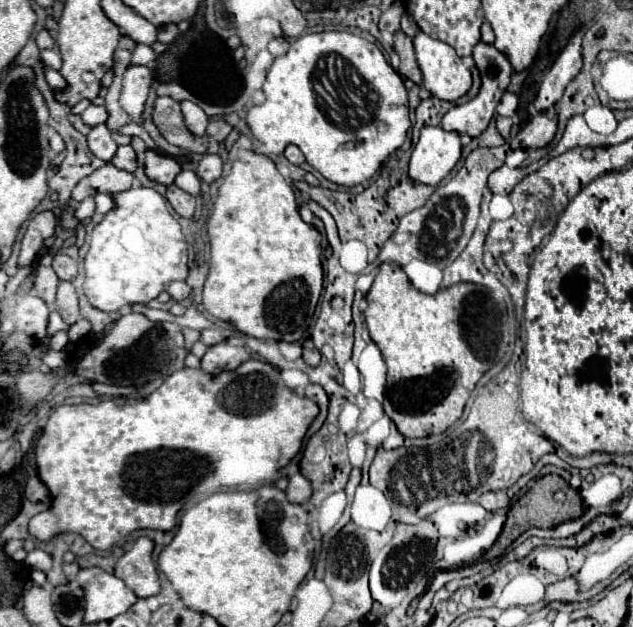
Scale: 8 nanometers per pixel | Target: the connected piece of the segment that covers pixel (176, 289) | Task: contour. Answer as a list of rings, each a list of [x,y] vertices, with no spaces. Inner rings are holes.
[[[173,282],[167,292],[171,294],[171,298],[173,298],[175,302],[181,302],[181,300],[185,300],[185,298],[191,294],[191,288],[189,288],[185,282]]]

